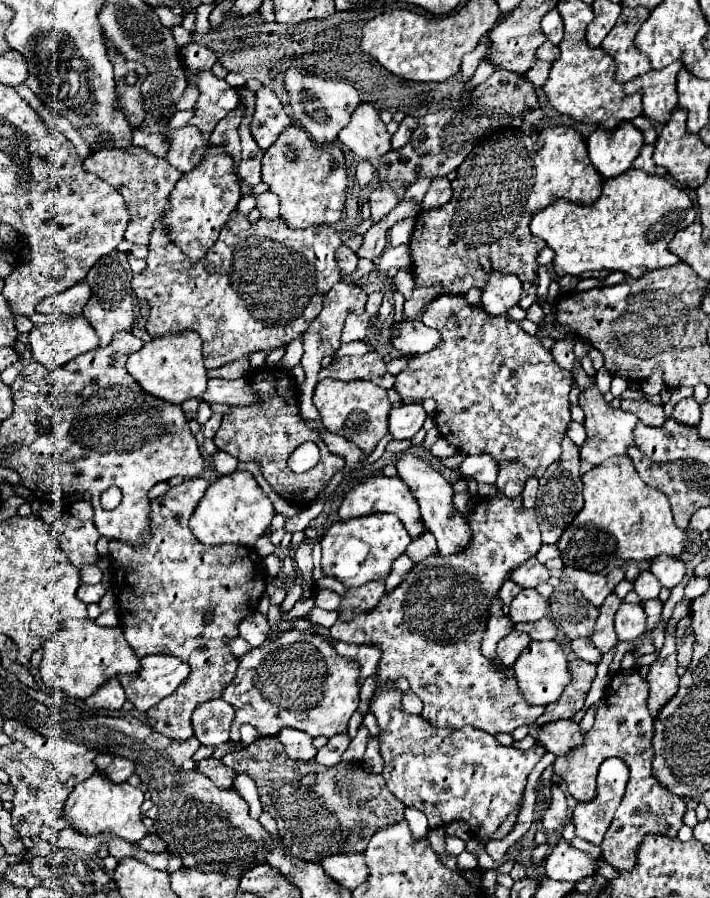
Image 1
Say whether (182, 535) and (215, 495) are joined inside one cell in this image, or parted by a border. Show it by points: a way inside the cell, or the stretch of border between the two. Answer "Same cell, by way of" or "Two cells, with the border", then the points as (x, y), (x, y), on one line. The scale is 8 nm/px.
Two cells, with the border (212, 480), (206, 493), (202, 496), (196, 511), (190, 518), (189, 527), (194, 536), (202, 544), (205, 544), (205, 547), (226, 545)

